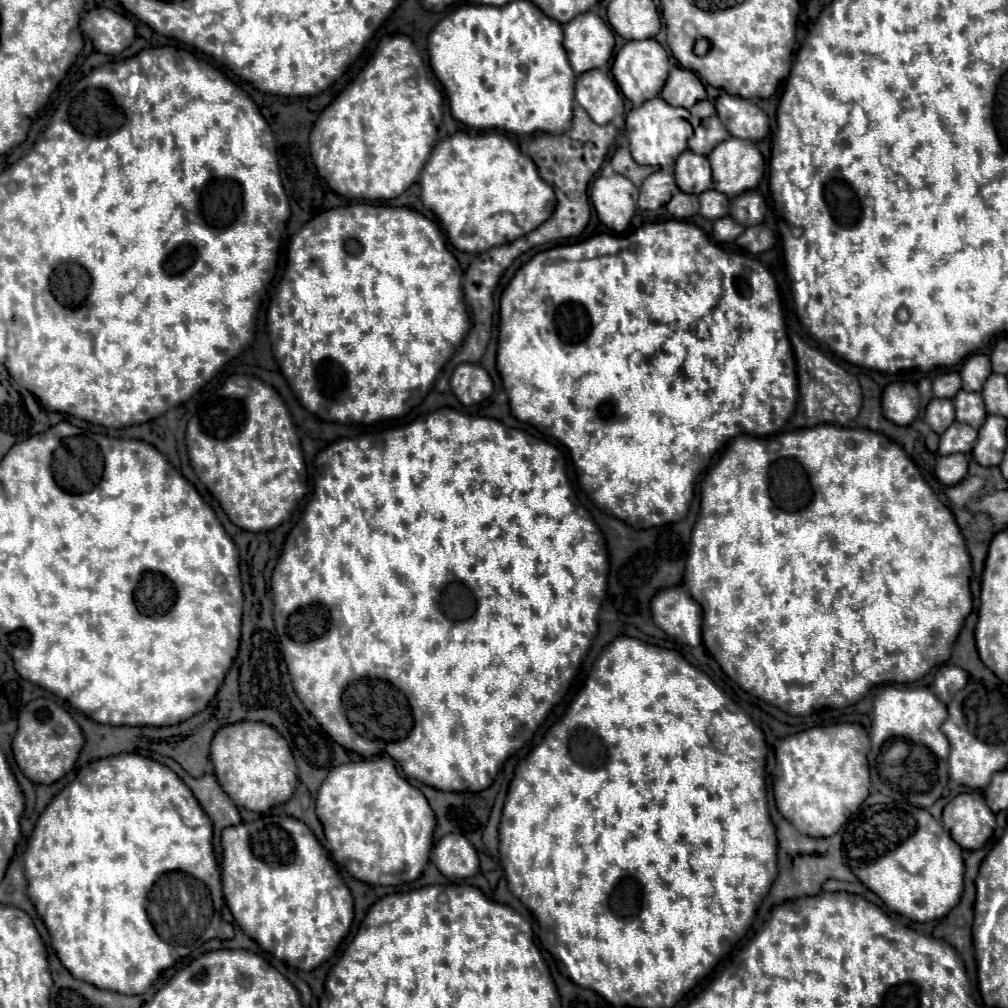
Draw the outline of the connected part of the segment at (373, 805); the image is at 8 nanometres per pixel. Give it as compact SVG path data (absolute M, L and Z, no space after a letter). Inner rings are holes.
M388 755L338 765L322 781L316 815L324 827L328 851L350 877L368 885L402 885L420 877L430 859L436 827L434 811L420 789L412 787Z

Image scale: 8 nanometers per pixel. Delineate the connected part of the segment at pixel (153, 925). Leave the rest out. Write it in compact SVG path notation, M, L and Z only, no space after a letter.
M136 753L98 759L78 771L76 781L64 787L39 817L34 833L30 837L28 849L24 853L23 869L28 879L28 897L32 899L38 915L46 923L52 937L52 947L56 949L62 965L76 979L82 979L100 989L108 989L124 995L144 993L164 969L172 967L178 959L188 957L194 949L202 947L204 945L202 941L232 937L232 929L226 923L222 923L224 897L222 897L222 885L220 885L220 869L212 849L212 821L204 813L204 809L200 807L192 791L186 787L186 783L180 781L180 777L172 769Z

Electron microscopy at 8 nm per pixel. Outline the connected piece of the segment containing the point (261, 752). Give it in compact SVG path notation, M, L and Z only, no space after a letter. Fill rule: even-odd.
M240 721L222 727L210 745L210 759L222 789L238 807L248 811L262 813L274 805L286 803L298 783L296 761L288 749L288 743L274 727L266 723Z

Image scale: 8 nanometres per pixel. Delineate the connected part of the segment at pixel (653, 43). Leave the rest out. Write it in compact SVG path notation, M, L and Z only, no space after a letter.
M644 39L644 41L628 41L614 57L612 75L624 93L626 99L630 99L634 105L642 105L644 101L658 97L660 89L664 87L664 81L670 71L670 61L664 51L664 47L656 39Z

